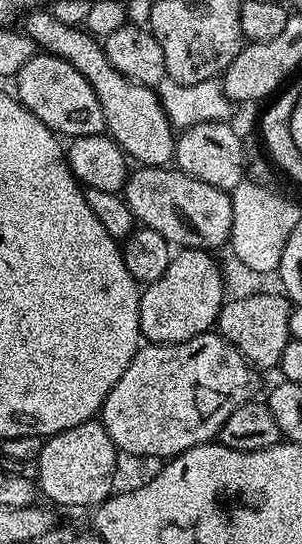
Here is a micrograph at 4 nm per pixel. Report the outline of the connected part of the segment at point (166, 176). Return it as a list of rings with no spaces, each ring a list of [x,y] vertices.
[[[169,166],[134,170],[127,174],[124,198],[141,226],[151,227],[178,249],[215,249],[229,244],[233,215],[227,192]]]

